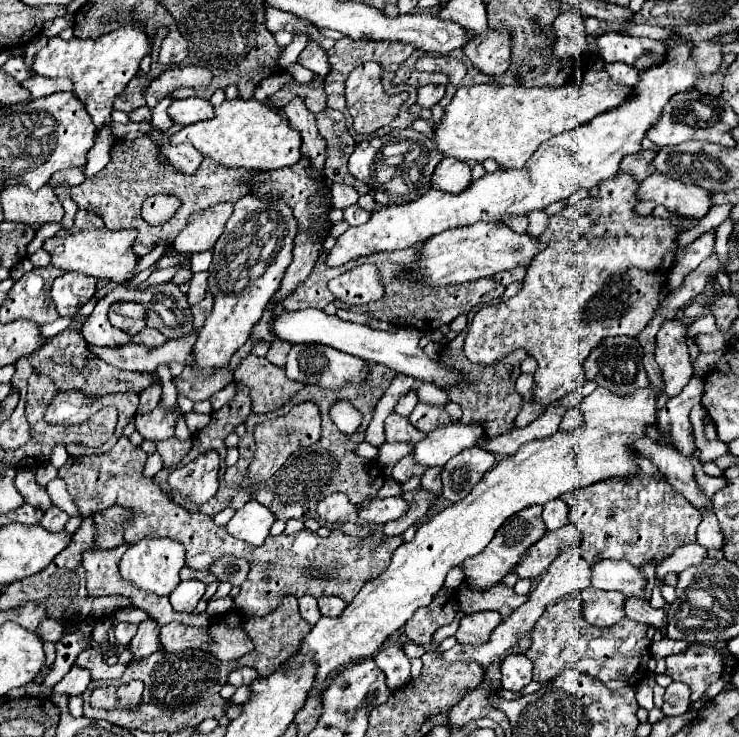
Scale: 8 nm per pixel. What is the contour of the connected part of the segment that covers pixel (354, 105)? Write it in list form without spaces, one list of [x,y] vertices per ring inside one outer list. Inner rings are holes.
[[[363,63],[361,67],[357,67],[347,83],[345,83],[345,97],[347,97],[347,107],[349,113],[353,115],[353,127],[357,133],[371,133],[387,123],[391,123],[391,119],[397,117],[399,105],[405,103],[405,91],[397,93],[397,95],[389,95],[383,89],[383,79],[381,79],[381,65],[379,63]]]

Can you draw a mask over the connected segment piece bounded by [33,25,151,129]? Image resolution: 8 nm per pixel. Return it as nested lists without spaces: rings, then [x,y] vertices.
[[[125,25],[111,31],[99,39],[69,39],[51,37],[47,47],[43,47],[33,61],[33,71],[43,77],[67,77],[73,83],[73,93],[85,99],[87,113],[91,115],[97,129],[111,123],[111,111],[115,97],[127,87],[127,83],[137,75],[139,61],[149,51],[149,41],[139,25]]]

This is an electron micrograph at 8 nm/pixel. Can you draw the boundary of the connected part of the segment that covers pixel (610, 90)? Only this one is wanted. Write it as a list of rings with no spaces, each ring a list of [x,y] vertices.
[[[599,81],[599,83],[577,83],[577,85],[561,85],[555,89],[549,87],[503,87],[503,85],[473,85],[473,87],[459,87],[453,101],[445,107],[443,119],[433,129],[433,145],[443,155],[451,155],[455,159],[467,161],[467,163],[481,163],[485,159],[493,159],[501,163],[505,169],[521,169],[529,157],[535,153],[535,149],[551,139],[553,135],[559,135],[563,131],[575,129],[593,117],[597,117],[601,111],[609,111],[625,101],[629,93],[629,87],[623,89],[623,85],[615,85],[611,81]]]

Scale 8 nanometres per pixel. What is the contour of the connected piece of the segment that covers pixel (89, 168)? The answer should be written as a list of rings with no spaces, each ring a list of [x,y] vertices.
[[[109,125],[109,127],[105,127],[105,131],[101,131],[97,135],[95,145],[89,149],[87,163],[83,167],[83,175],[97,175],[97,171],[101,171],[109,163],[113,143],[115,143],[115,135],[113,135],[113,129]]]

